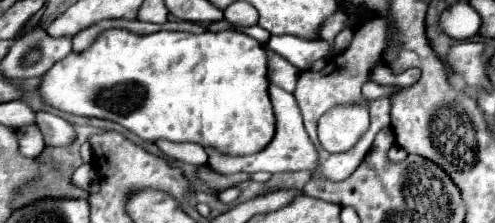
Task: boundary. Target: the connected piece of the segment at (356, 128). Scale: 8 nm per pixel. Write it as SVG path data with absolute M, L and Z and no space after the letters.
M339 105L318 122L318 136L328 152L346 152L368 130L367 105Z

